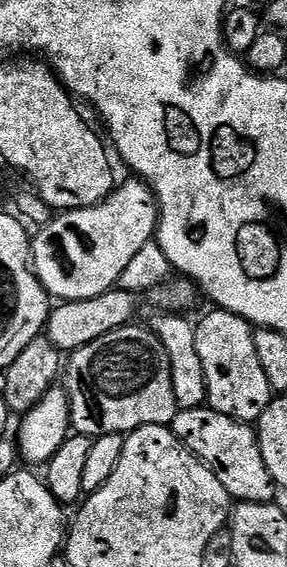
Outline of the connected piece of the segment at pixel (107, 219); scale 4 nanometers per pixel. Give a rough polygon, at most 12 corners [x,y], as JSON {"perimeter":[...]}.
{"perimeter":[[142,180],[34,235],[52,299],[101,296],[156,237]]}

